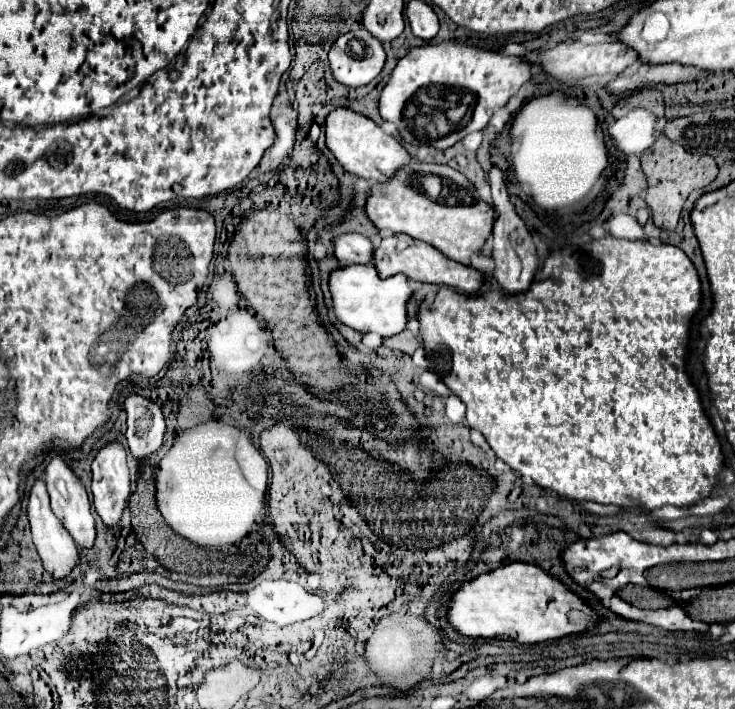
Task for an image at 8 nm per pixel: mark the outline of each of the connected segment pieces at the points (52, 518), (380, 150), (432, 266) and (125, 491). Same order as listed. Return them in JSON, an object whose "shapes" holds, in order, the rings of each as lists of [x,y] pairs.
{"shapes":[[[[36,479],[32,489],[30,489],[30,497],[28,497],[28,519],[30,519],[30,527],[32,527],[32,537],[34,537],[34,545],[42,557],[44,567],[52,573],[54,579],[64,579],[80,561],[78,551],[76,551],[76,543],[70,537],[70,533],[64,529],[64,525],[60,523],[60,519],[54,515],[52,507],[50,507],[50,497],[46,491],[46,483],[42,479]]],[[[336,107],[334,111],[328,113],[326,147],[332,151],[332,155],[348,173],[378,183],[388,181],[388,177],[392,177],[392,171],[410,163],[408,151],[392,135],[386,135],[372,119],[352,111],[350,107]]],[[[396,233],[390,237],[382,237],[380,243],[374,247],[374,267],[378,271],[378,277],[392,277],[396,273],[404,273],[406,277],[414,281],[424,281],[424,283],[436,283],[436,285],[448,285],[456,291],[462,293],[476,293],[482,285],[482,273],[466,267],[458,261],[452,261],[444,257],[440,251],[436,251],[432,245],[412,239],[404,233]]],[[[106,443],[92,461],[92,495],[94,509],[108,525],[120,525],[122,509],[130,495],[130,475],[126,449],[118,443]]]]}

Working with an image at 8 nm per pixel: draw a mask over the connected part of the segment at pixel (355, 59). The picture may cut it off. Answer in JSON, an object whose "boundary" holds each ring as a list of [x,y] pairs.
{"boundary":[[[366,29],[340,35],[328,53],[334,79],[348,87],[368,85],[382,71],[384,61],[382,43],[370,37]]]}

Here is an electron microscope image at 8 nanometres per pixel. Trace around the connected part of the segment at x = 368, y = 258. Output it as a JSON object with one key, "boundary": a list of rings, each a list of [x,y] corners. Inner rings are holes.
{"boundary":[[[344,233],[334,237],[334,257],[340,265],[372,263],[372,241],[358,233]]]}

